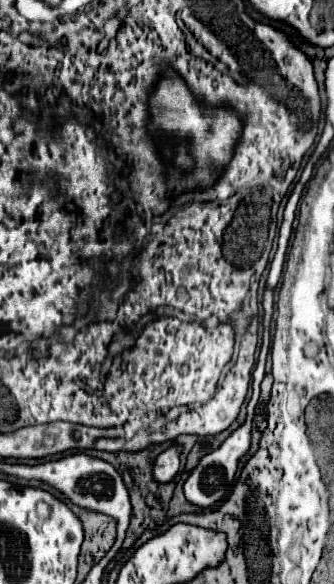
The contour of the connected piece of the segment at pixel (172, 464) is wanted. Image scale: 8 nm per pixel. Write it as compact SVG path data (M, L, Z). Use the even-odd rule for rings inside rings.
M171 446L161 452L153 464L153 480L159 484L167 484L179 472L179 446Z

